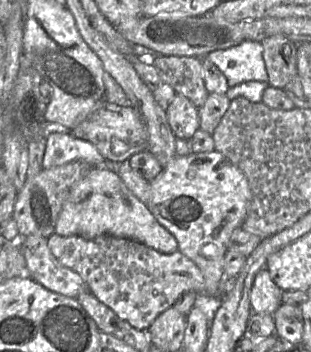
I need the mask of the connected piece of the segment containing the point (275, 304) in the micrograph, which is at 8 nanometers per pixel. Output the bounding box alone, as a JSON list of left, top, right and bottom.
[251,267,282,313]

